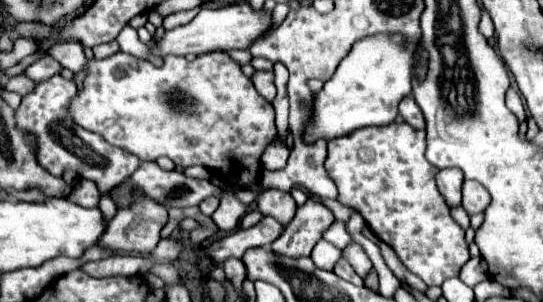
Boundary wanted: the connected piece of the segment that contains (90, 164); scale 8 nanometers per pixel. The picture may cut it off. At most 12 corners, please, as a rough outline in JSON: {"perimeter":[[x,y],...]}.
{"perimeter":[[74,80],[36,82],[16,110],[50,174],[72,168],[108,192],[140,158],[76,126]]}

